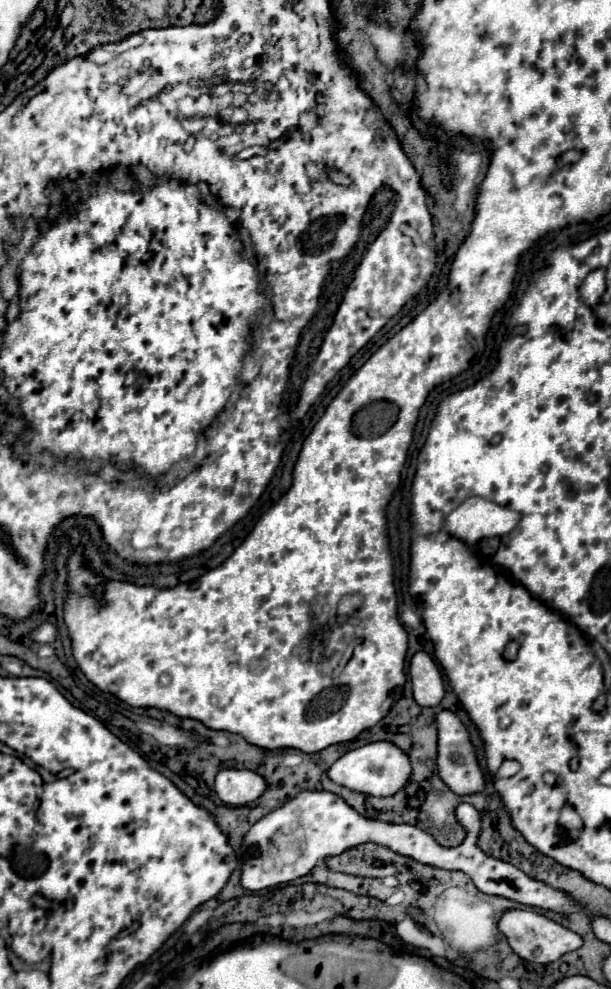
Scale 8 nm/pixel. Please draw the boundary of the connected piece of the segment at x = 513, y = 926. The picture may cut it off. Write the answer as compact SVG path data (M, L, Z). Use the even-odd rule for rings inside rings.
M506 910L498 922L498 928L508 938L512 950L520 958L524 958L528 962L538 962L538 964L550 964L550 962L558 960L562 954L578 950L584 944L582 936L578 936L576 932L572 932L572 930L564 928L562 924L558 924L538 912L532 912L532 910Z

